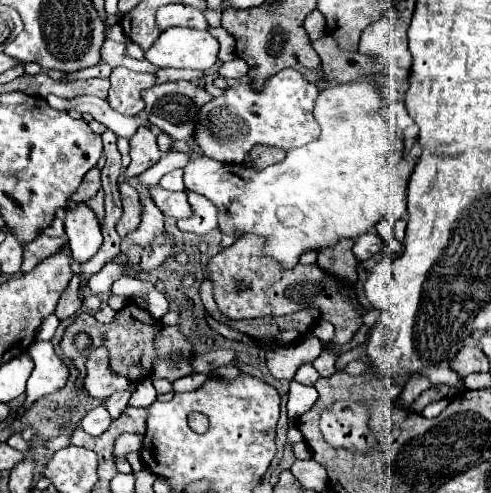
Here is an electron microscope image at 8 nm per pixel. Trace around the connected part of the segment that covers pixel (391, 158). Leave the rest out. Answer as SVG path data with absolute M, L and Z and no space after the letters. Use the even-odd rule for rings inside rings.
M393 35L385 41L385 45L379 47L379 55L365 55L365 77L359 77L349 83L329 81L335 86L323 89L315 103L315 119L321 127L319 139L305 147L287 151L287 157L277 165L271 165L263 171L255 171L255 169L249 169L243 165L223 165L223 163L207 159L203 155L197 155L189 147L189 143L179 143L179 141L171 143L169 151L183 151L189 155L189 163L183 167L185 187L201 193L217 207L219 229L223 233L227 233L235 239L243 237L245 233L263 237L265 239L263 255L273 257L283 267L291 269L299 263L299 257L303 253L319 251L319 247L331 247L339 239L347 239L347 237L355 239L361 233L373 231L375 225L383 219L393 223L394 231L396 221L400 220L407 210L406 194L403 211L389 197L391 185L393 185L391 181L396 181L393 179L393 168L398 165L404 155L404 149L397 151L396 146L408 138L416 140L418 128L406 111L403 101L405 91L399 91L399 85L409 78L409 71L403 71L401 67L393 67L390 53L392 46L395 46ZM367 57L369 57L371 67L377 65L377 59L383 59L385 69L379 73L379 71L371 71L371 67L369 67L369 71L367 71ZM369 75L383 75L385 83L379 87L379 85L371 83Z

